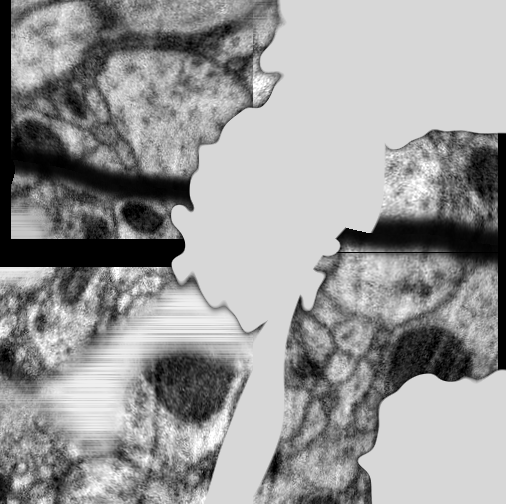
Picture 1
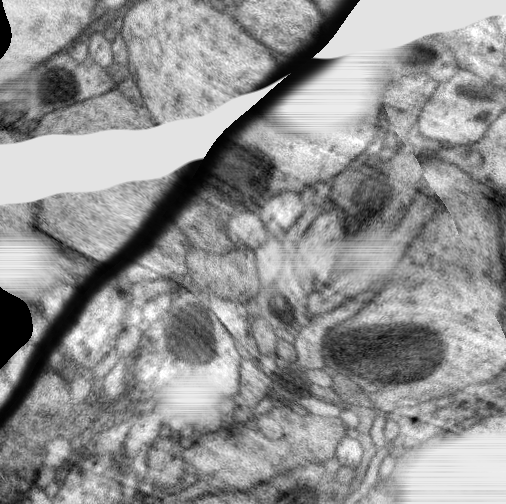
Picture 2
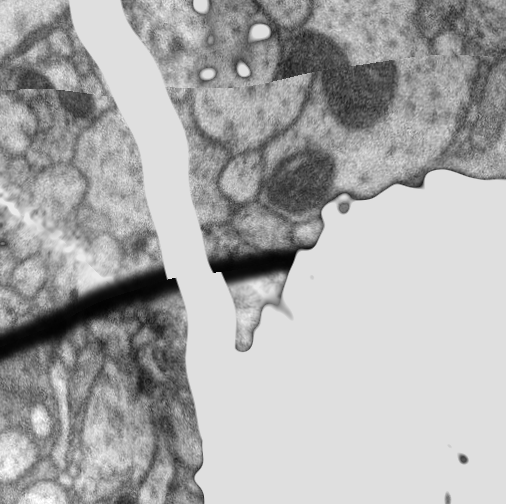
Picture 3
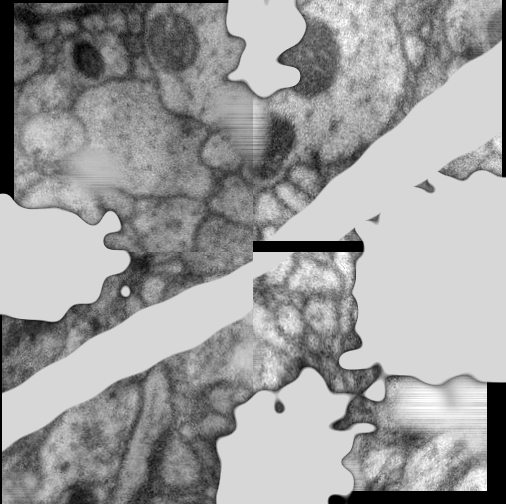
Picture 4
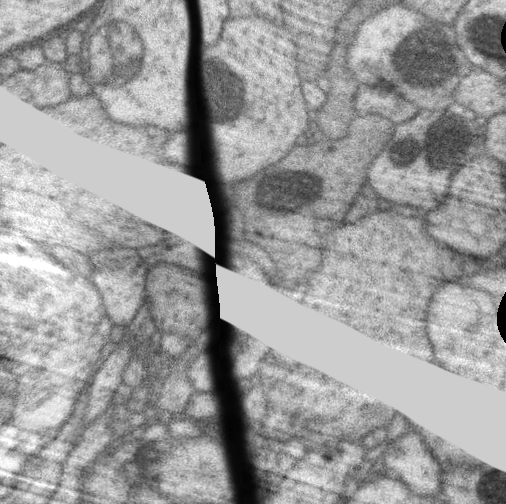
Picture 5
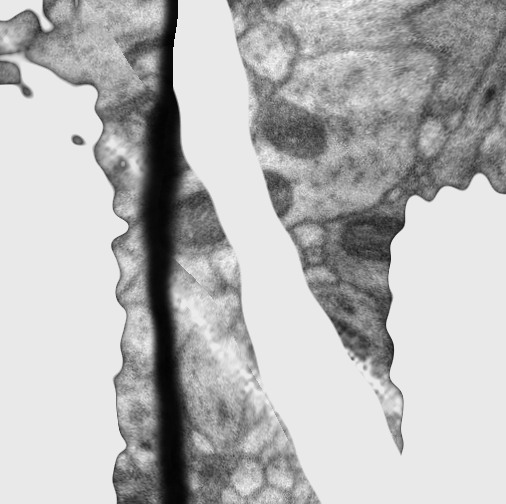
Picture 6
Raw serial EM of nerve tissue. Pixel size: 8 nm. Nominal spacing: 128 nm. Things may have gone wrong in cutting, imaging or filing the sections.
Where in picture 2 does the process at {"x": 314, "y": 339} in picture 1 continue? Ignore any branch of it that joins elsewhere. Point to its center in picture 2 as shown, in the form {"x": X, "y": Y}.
{"x": 264, "y": 335}

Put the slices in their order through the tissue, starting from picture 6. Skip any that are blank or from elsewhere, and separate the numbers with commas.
6, 5, 4, 3, 2, 1

